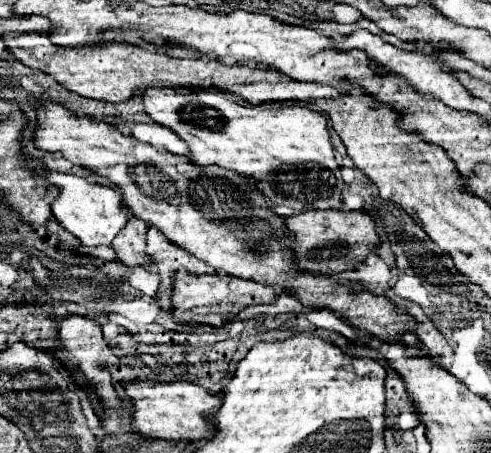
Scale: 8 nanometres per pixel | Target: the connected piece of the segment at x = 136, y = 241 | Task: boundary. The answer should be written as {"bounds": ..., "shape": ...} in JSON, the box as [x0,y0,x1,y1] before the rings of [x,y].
{"bounds":[113,219,153,267],"shape":[[[131,219],[125,229],[115,237],[113,249],[117,251],[117,259],[127,267],[151,267],[153,261],[145,253],[145,233],[147,223],[141,219]]]}

